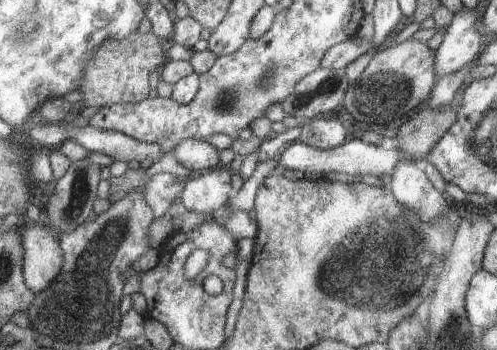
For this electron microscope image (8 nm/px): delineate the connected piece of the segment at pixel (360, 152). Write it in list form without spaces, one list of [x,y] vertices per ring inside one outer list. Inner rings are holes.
[[[350,138],[346,144],[334,148],[334,150],[316,150],[312,146],[306,144],[290,144],[290,148],[284,148],[282,154],[278,154],[280,158],[280,172],[284,170],[292,170],[292,172],[310,172],[316,176],[328,176],[332,172],[338,174],[348,174],[348,176],[382,176],[382,174],[390,174],[396,170],[396,166],[404,160],[404,154],[400,150],[384,150],[380,146],[374,144],[366,144],[360,138]]]

